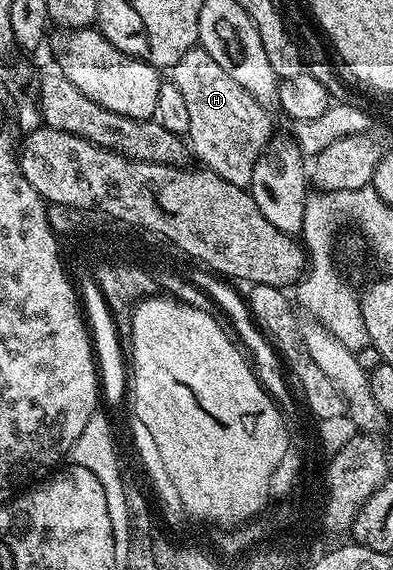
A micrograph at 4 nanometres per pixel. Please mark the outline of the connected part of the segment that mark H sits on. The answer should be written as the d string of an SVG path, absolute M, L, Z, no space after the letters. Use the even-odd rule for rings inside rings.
M198 45L170 68L169 79L181 89L189 108L187 135L194 158L199 158L206 170L229 181L229 185L250 188L253 165L257 165L273 135L268 108L241 89L241 85Z

